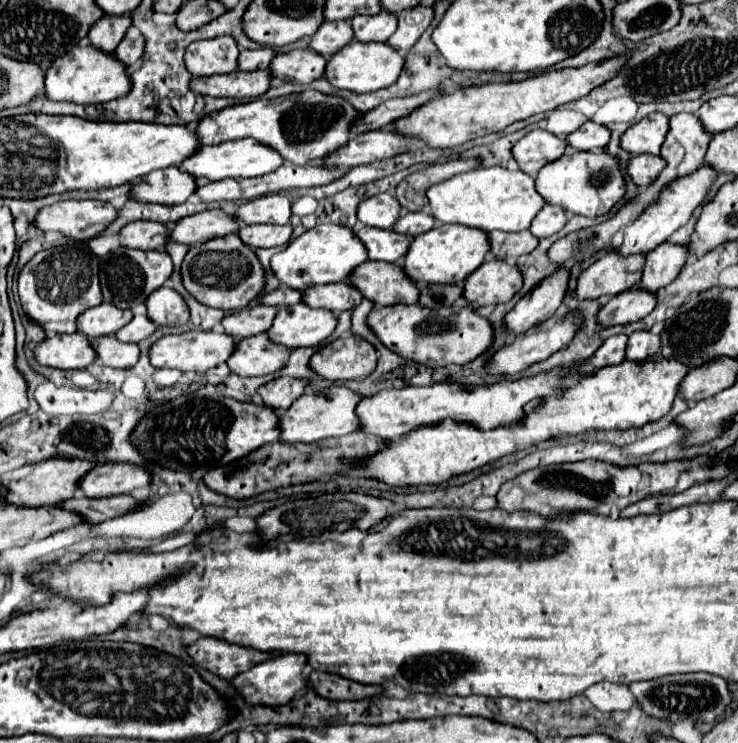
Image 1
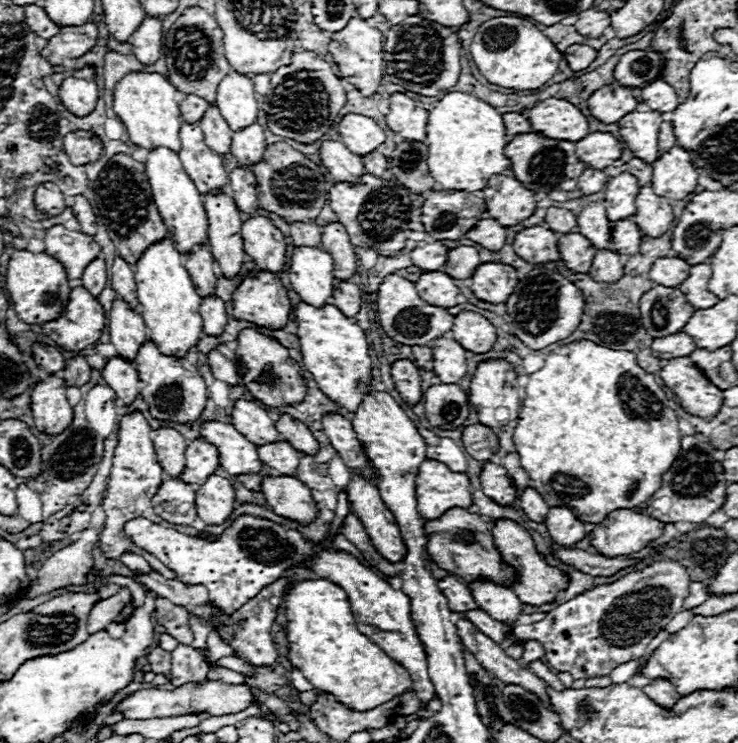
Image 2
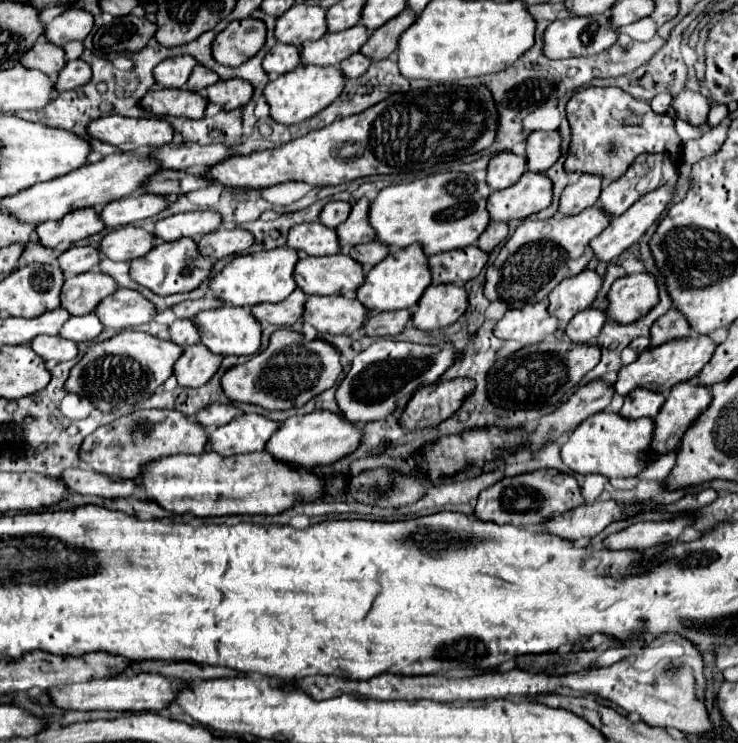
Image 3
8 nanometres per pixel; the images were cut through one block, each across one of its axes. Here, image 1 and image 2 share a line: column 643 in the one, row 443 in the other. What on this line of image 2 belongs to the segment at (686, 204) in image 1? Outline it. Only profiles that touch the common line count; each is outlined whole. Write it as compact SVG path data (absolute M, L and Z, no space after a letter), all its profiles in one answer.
M204 422L202 438L218 446L220 466L232 476L258 474L262 470L256 446L250 440L246 440L242 434L238 434L232 424Z

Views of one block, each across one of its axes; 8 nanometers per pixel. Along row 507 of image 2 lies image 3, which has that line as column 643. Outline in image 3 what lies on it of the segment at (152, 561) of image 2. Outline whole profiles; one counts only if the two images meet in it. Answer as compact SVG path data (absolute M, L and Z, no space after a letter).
M584 88L582 92L572 94L570 102L566 104L566 112L572 128L572 144L564 164L568 172L578 170L578 172L600 174L604 178L604 184L608 184L620 178L634 162L634 158L642 152L662 152L666 156L672 156L672 160L680 160L682 140L674 128L674 118L670 118L668 114L656 114L646 102L632 98L620 88Z

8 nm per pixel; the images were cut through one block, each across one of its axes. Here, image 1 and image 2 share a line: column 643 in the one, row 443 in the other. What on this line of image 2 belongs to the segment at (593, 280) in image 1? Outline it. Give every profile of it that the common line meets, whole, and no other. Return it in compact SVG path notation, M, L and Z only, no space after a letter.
M238 400L234 404L232 424L236 426L236 430L240 430L240 434L244 434L256 446L260 446L264 442L282 440L282 436L276 430L274 420L256 402Z

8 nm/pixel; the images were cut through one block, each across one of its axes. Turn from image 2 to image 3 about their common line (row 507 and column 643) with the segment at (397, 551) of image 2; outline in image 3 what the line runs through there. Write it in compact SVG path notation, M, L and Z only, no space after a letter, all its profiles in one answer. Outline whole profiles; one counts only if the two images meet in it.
M688 336L686 340L670 340L670 344L660 344L658 348L646 348L638 356L638 360L620 368L614 390L616 394L626 396L626 392L632 392L634 388L642 386L652 392L666 394L674 384L696 378L698 372L710 362L716 346L718 344L710 336Z

